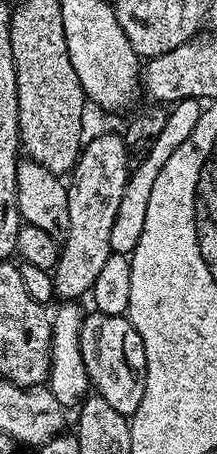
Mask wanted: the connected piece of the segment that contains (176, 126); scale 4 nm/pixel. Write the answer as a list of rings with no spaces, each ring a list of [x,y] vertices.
[[[196,97],[181,99],[170,107],[165,120],[165,128],[161,128],[161,136],[153,139],[147,148],[147,153],[138,159],[139,167],[136,170],[134,167],[127,175],[125,192],[121,196],[121,208],[117,208],[117,220],[113,220],[112,247],[133,248],[137,244],[137,240],[141,240],[141,232],[145,228],[145,212],[149,209],[149,195],[153,193],[153,184],[157,180],[161,168],[165,168],[165,160],[169,160],[169,156],[173,156],[173,152],[177,148],[181,148],[181,144],[185,144],[185,140],[189,140],[200,113],[201,102]]]

